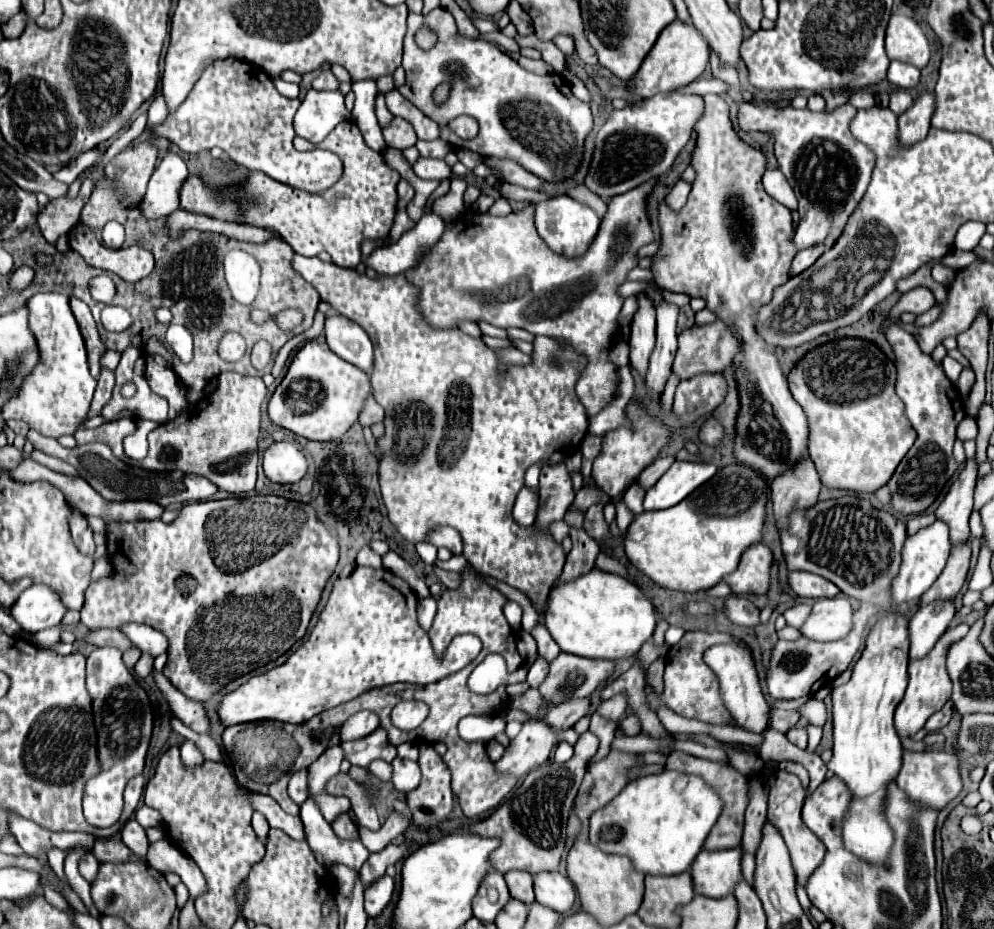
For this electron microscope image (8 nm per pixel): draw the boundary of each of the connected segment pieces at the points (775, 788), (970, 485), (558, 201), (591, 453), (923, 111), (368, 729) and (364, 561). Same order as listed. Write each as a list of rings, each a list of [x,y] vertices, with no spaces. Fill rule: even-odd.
[[[778,772],[772,780],[770,780],[770,792],[768,792],[768,820],[770,824],[776,826],[776,830],[782,834],[788,852],[790,852],[790,860],[792,860],[792,868],[796,874],[796,882],[800,886],[806,886],[810,874],[822,864],[822,858],[826,856],[826,848],[822,846],[822,842],[816,838],[816,834],[806,828],[806,824],[800,818],[800,810],[804,804],[804,788],[800,786],[800,780],[794,774],[788,772]]]
[[[974,440],[964,441],[966,454],[966,466],[960,472],[958,480],[950,486],[946,498],[936,510],[936,520],[946,522],[950,528],[950,544],[952,546],[962,546],[966,544],[970,530],[968,530],[968,518],[972,512],[972,494],[976,486],[976,462],[974,462],[974,450],[976,442]]]
[[[560,194],[546,202],[536,204],[536,230],[542,236],[542,240],[558,254],[566,254],[572,258],[572,256],[580,256],[582,252],[586,252],[588,244],[594,240],[594,236],[598,232],[598,226],[600,226],[598,214],[590,206],[578,202],[570,196]]]
[[[588,434],[584,440],[582,440],[582,446],[580,446],[580,450],[582,450],[582,476],[588,476],[590,474],[590,470],[592,470],[592,464],[594,464],[594,460],[596,460],[596,456],[600,454],[600,450],[602,450],[602,442],[604,442],[604,438],[602,436],[594,436],[594,434]]]
[[[924,92],[914,100],[910,110],[900,114],[900,118],[898,118],[900,140],[906,146],[922,140],[928,134],[928,128],[930,128],[932,116],[934,116],[934,106],[936,106],[936,94]]]
[[[368,710],[358,712],[358,714],[350,716],[342,724],[342,728],[340,728],[340,742],[364,738],[364,736],[372,734],[378,726],[380,726],[380,722],[378,722],[378,716],[374,712],[368,712]]]
[[[370,546],[362,548],[356,557],[356,563],[360,566],[368,566],[372,568],[382,568],[382,557],[378,556]]]

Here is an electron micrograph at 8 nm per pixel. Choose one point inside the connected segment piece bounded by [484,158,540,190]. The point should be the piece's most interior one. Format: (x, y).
(514, 173)

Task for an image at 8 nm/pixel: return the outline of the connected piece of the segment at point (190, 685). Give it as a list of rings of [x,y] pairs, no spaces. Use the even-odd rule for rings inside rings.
[[[256,494],[256,496],[248,496],[248,498],[224,498],[224,500],[212,500],[212,502],[192,502],[192,504],[182,506],[180,516],[170,524],[162,524],[160,520],[108,524],[108,554],[110,554],[110,560],[114,564],[114,576],[104,578],[100,582],[92,582],[88,586],[86,602],[82,606],[82,622],[90,630],[118,628],[126,622],[142,622],[142,624],[148,624],[148,626],[160,630],[168,638],[168,644],[170,644],[167,650],[168,661],[162,672],[173,686],[178,686],[178,690],[182,690],[182,694],[186,694],[188,698],[194,698],[198,702],[204,702],[216,690],[220,690],[224,684],[228,684],[230,680],[234,680],[242,674],[248,674],[248,672],[268,664],[270,660],[276,660],[278,656],[288,652],[306,634],[310,618],[312,618],[312,614],[320,602],[322,590],[326,586],[326,580],[330,578],[330,574],[334,572],[334,568],[338,564],[338,550],[340,548],[338,548],[336,532],[332,532],[318,518],[316,510],[310,504],[280,498],[280,496]],[[198,620],[202,620],[204,624],[200,624],[202,628],[194,628],[194,644],[192,644],[192,642],[188,642],[188,634]]]

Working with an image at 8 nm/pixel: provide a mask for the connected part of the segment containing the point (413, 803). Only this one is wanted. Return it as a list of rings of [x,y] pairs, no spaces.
[[[432,744],[418,746],[418,764],[422,782],[416,790],[408,792],[406,802],[412,812],[412,822],[418,828],[430,828],[444,822],[454,808],[454,794],[450,788],[450,770],[442,756],[436,754]]]

